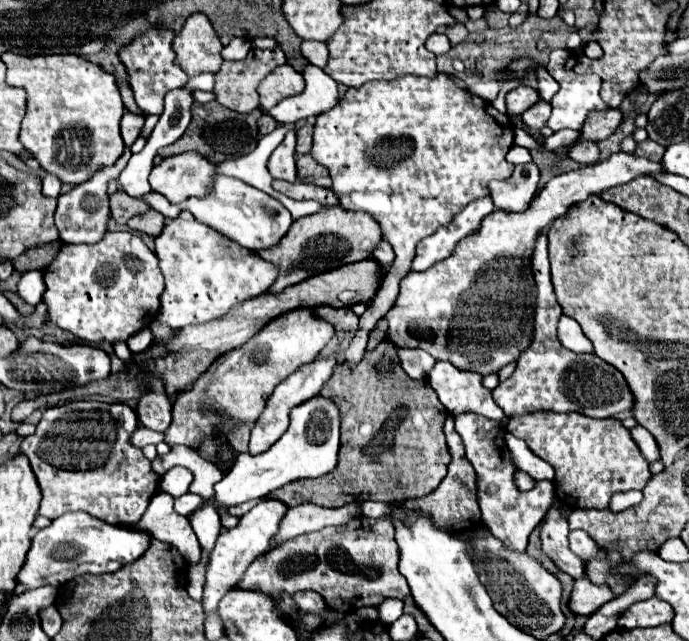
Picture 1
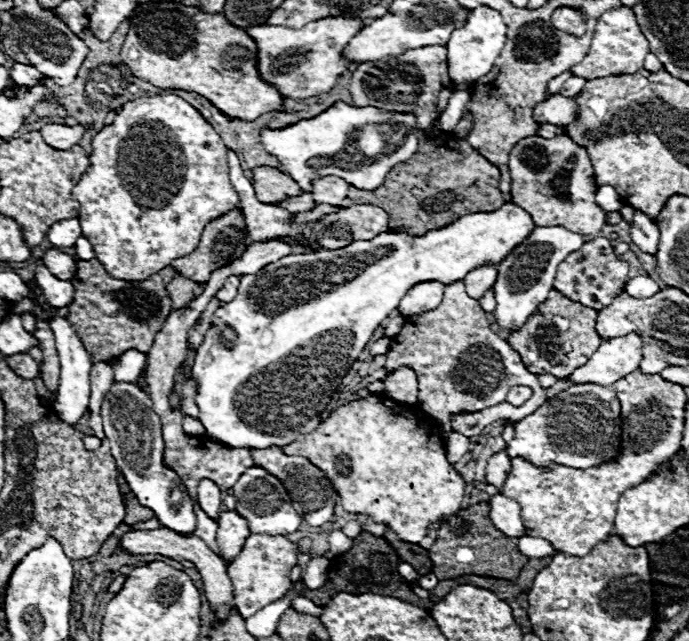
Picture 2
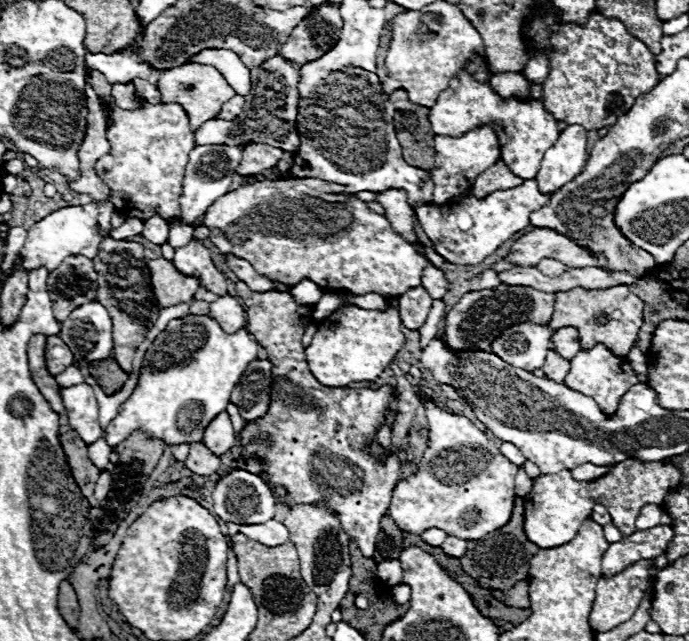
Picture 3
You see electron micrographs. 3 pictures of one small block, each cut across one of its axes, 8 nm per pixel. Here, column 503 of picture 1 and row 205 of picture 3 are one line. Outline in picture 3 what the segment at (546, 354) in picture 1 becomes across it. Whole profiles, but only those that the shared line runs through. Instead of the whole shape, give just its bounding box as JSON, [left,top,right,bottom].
[378,190,422,252]

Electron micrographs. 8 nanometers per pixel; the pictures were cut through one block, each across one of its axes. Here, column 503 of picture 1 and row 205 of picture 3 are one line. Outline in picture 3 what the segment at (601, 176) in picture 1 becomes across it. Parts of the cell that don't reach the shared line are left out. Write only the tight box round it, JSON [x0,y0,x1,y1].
[204,180,428,298]

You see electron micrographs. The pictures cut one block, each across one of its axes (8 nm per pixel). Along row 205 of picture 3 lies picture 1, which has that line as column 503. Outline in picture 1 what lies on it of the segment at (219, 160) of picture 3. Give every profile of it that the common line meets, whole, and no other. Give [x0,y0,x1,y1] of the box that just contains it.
[490,162,540,212]

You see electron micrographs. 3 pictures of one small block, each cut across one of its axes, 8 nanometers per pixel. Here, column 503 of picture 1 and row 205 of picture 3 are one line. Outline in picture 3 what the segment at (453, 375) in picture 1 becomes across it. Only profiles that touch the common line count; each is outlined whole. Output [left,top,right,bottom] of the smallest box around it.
[270,106,434,208]

